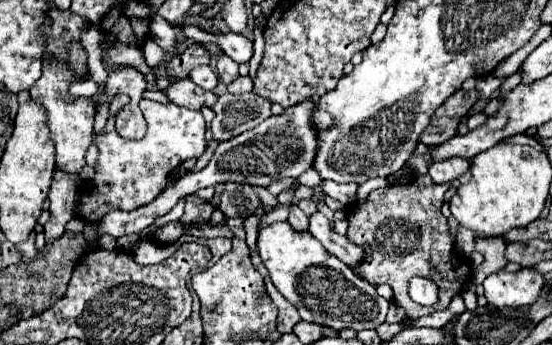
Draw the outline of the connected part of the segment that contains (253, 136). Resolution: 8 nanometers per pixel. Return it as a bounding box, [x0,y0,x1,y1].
[96,100,316,238]

